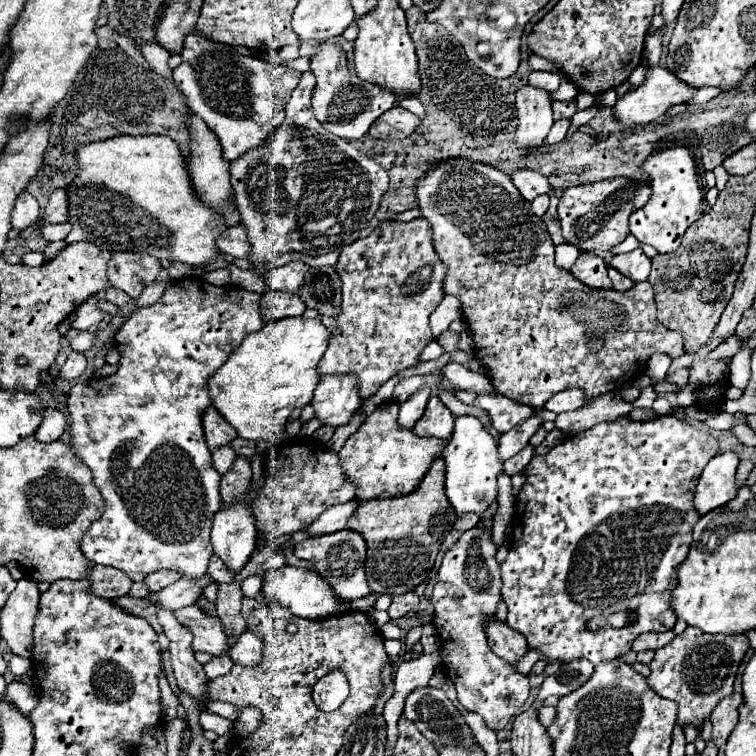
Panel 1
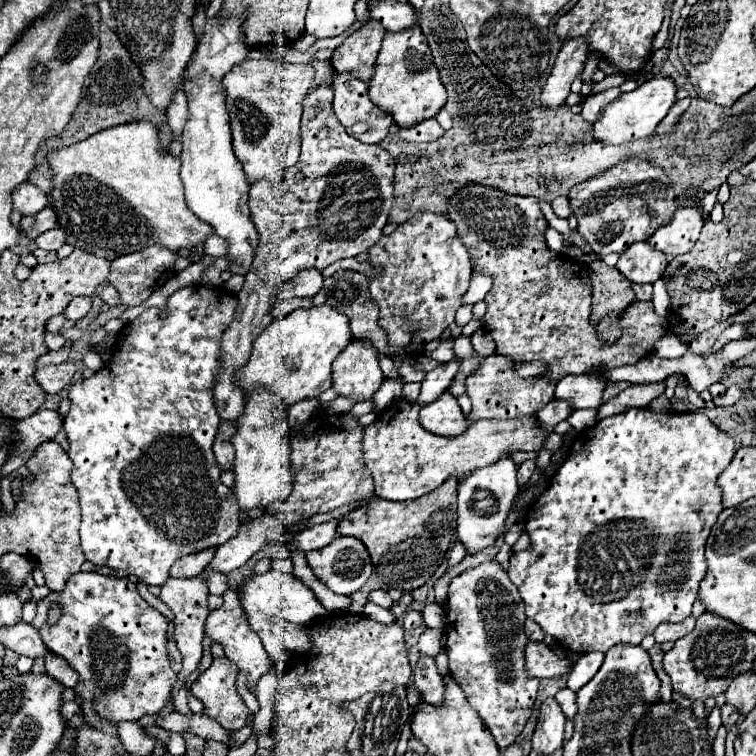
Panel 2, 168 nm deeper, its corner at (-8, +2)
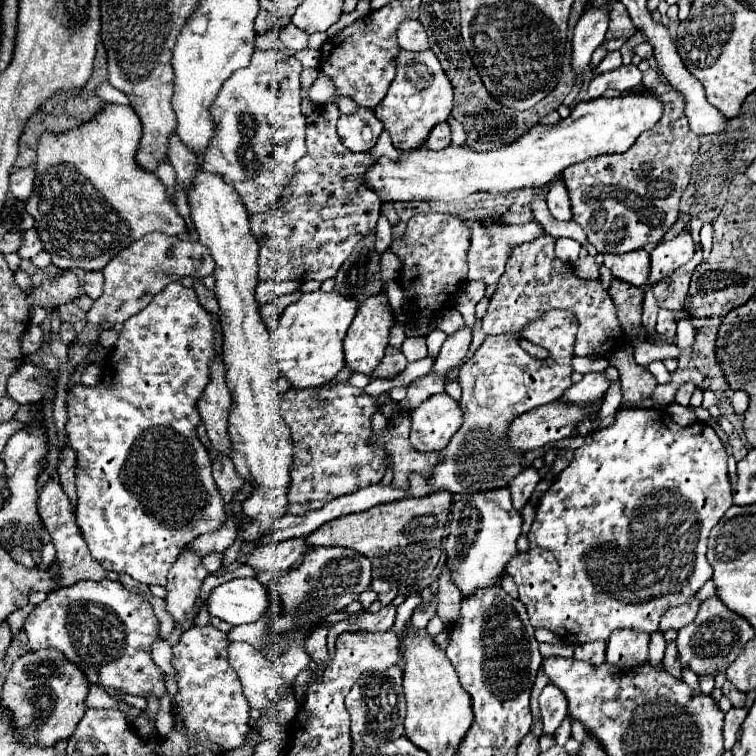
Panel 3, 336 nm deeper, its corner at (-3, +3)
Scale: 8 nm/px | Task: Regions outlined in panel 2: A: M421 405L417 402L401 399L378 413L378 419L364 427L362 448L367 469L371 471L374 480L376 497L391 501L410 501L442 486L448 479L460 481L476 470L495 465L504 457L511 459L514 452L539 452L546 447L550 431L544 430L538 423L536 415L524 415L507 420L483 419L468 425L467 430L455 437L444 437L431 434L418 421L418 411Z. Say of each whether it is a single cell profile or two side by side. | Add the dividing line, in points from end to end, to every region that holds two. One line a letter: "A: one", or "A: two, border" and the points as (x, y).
A: one

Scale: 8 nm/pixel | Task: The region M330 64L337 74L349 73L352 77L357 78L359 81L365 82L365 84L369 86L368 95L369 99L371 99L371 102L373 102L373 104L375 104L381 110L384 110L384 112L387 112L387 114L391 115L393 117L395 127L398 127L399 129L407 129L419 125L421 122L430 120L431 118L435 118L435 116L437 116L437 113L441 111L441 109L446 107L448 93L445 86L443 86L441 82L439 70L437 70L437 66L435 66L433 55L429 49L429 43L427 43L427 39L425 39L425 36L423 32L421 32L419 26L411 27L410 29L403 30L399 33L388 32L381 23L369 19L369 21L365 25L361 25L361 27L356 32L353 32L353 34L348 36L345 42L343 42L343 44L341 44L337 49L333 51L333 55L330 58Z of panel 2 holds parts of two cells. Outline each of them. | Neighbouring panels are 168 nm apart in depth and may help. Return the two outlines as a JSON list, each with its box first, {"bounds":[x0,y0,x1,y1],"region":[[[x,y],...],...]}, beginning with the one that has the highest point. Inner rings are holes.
[{"bounds":[330,19,387,86],"region":[[[369,19],[333,51],[330,64],[337,74],[349,73],[369,86],[375,74],[383,37],[387,34],[381,23]]]},{"bounds":[368,26,448,129],"region":[[[419,26],[399,33],[388,32],[383,37],[368,95],[373,104],[393,117],[394,125],[399,129],[407,129],[435,118],[446,107],[448,93],[441,82],[429,43]]]}]

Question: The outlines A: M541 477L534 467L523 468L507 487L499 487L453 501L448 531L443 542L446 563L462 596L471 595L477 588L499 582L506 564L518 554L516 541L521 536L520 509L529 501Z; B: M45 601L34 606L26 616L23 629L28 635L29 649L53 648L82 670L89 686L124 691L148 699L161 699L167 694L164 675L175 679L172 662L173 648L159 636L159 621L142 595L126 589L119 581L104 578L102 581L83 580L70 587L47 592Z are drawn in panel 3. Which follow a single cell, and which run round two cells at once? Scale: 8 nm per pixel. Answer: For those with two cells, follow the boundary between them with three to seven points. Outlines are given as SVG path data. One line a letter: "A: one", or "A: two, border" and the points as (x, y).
A: two, border (509, 486), (511, 503), (519, 511)
B: two, border (160, 637), (151, 647), (151, 658), (164, 674)

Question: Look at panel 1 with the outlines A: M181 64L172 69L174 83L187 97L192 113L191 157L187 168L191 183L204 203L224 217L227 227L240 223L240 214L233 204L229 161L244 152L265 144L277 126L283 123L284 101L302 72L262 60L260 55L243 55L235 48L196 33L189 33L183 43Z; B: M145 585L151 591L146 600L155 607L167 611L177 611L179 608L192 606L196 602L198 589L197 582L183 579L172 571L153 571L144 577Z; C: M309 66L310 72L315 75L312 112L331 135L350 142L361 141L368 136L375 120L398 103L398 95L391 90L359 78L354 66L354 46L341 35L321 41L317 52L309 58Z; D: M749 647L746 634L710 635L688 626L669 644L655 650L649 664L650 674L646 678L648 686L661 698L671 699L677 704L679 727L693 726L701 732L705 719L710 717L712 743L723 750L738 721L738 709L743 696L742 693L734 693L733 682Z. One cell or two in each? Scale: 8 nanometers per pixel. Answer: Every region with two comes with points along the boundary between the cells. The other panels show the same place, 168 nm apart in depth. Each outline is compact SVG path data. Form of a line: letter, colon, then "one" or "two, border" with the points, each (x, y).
A: two, border (192, 115), (195, 114), (201, 118), (218, 140), (221, 154), (228, 161)
B: two, border (179, 576), (173, 583), (151, 592)
C: one
D: two, border (733, 693), (723, 697), (710, 713), (710, 716)

